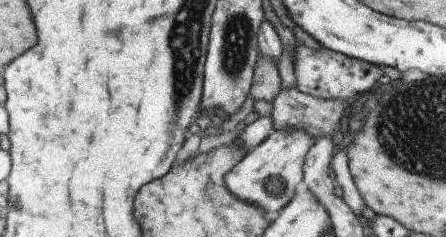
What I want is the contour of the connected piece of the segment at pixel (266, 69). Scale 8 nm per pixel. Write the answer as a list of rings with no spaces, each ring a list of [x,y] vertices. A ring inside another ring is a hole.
[[[260,54],[260,60],[257,61],[256,81],[253,82],[251,98],[253,101],[266,101],[274,103],[282,91],[282,76],[280,67],[273,60]]]

